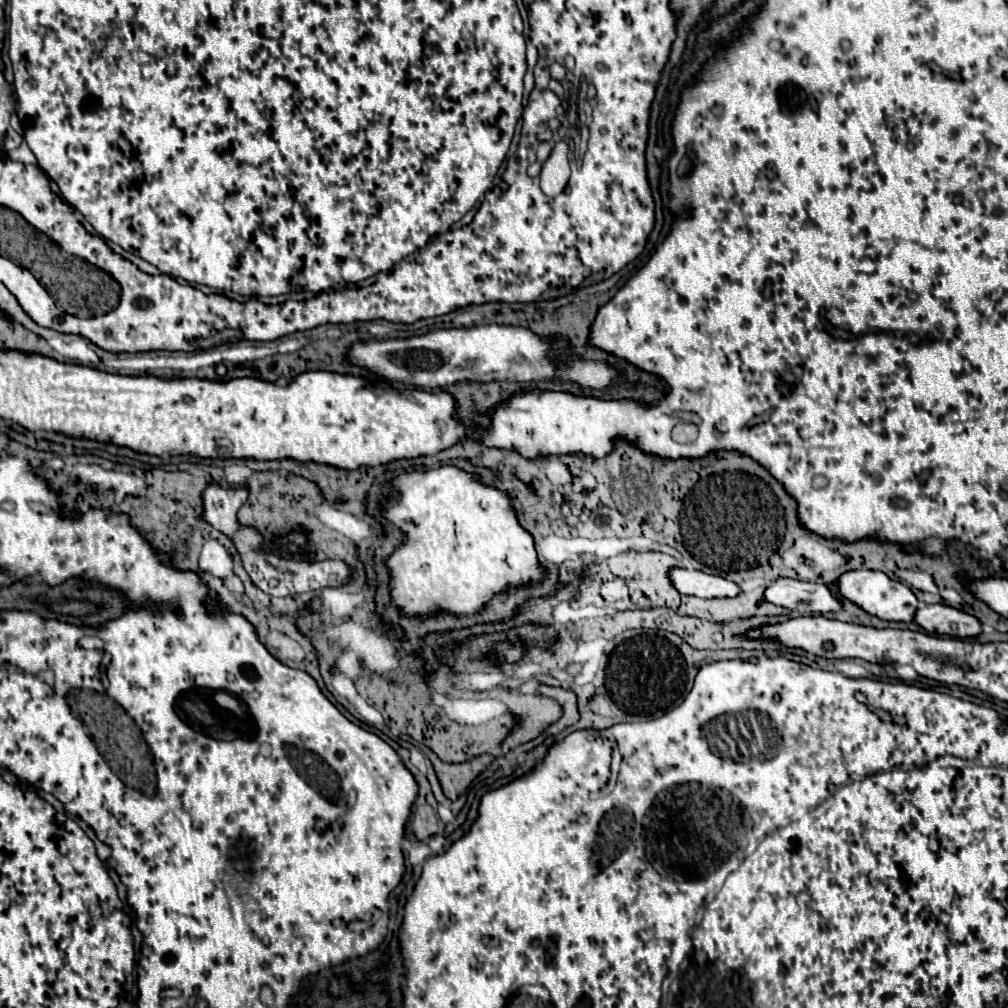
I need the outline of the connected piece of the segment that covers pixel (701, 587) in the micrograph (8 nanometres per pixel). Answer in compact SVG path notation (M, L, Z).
M672 568L670 578L674 586L688 596L698 596L698 598L732 598L740 594L740 588L724 580L722 576L714 574L704 574L700 570L686 570L686 568Z

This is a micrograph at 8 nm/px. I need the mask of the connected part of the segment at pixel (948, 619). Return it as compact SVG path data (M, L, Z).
M920 604L916 612L916 624L928 634L944 634L952 638L976 638L982 632L982 624L976 616L944 604Z

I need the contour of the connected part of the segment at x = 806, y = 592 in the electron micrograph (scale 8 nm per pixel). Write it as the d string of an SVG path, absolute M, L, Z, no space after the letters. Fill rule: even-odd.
M778 578L766 588L764 596L772 604L798 612L800 616L834 614L842 610L842 600L830 590L830 586L804 580Z

